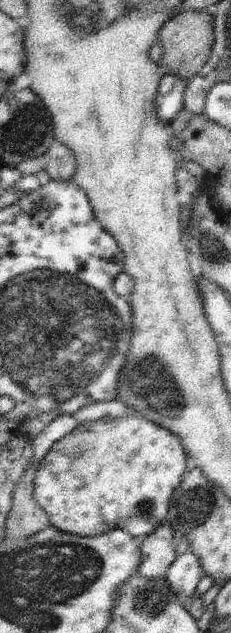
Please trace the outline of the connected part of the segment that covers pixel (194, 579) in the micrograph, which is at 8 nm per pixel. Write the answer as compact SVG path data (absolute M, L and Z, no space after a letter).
M189 550L186 554L179 556L172 565L168 580L173 586L173 592L181 594L183 598L189 598L199 588L204 575L201 558Z

